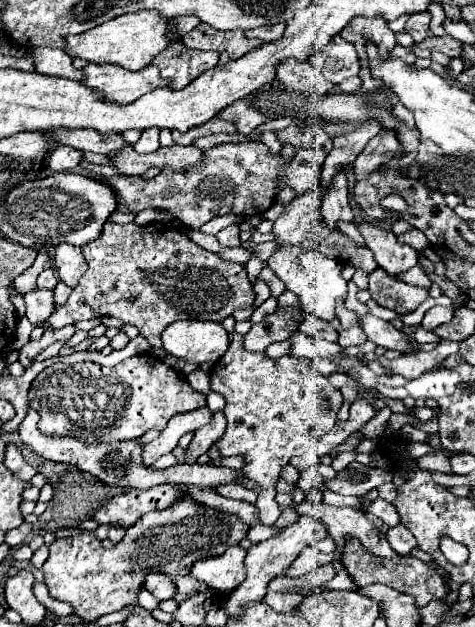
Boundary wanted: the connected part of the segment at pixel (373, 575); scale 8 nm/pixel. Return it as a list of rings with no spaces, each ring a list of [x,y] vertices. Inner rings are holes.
[[[349,539],[345,543],[343,555],[341,555],[341,563],[343,563],[343,567],[347,569],[347,573],[351,575],[351,579],[355,581],[357,587],[365,587],[365,585],[373,585],[373,583],[383,583],[383,585],[389,585],[393,589],[399,589],[401,593],[413,595],[419,607],[427,605],[433,599],[445,599],[449,595],[449,591],[451,591],[447,581],[443,581],[443,577],[433,567],[429,567],[427,563],[415,559],[413,555],[403,555],[397,561],[379,559],[375,555],[369,555],[365,551],[365,547],[359,543],[359,539]]]

